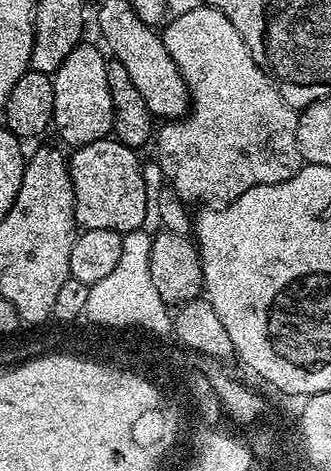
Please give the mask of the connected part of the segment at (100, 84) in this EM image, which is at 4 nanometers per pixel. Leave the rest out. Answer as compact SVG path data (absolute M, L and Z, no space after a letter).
M81 43L66 55L62 67L51 74L54 87L54 133L68 144L68 147L89 145L103 141L112 133L112 100L108 82L109 58L99 44Z

